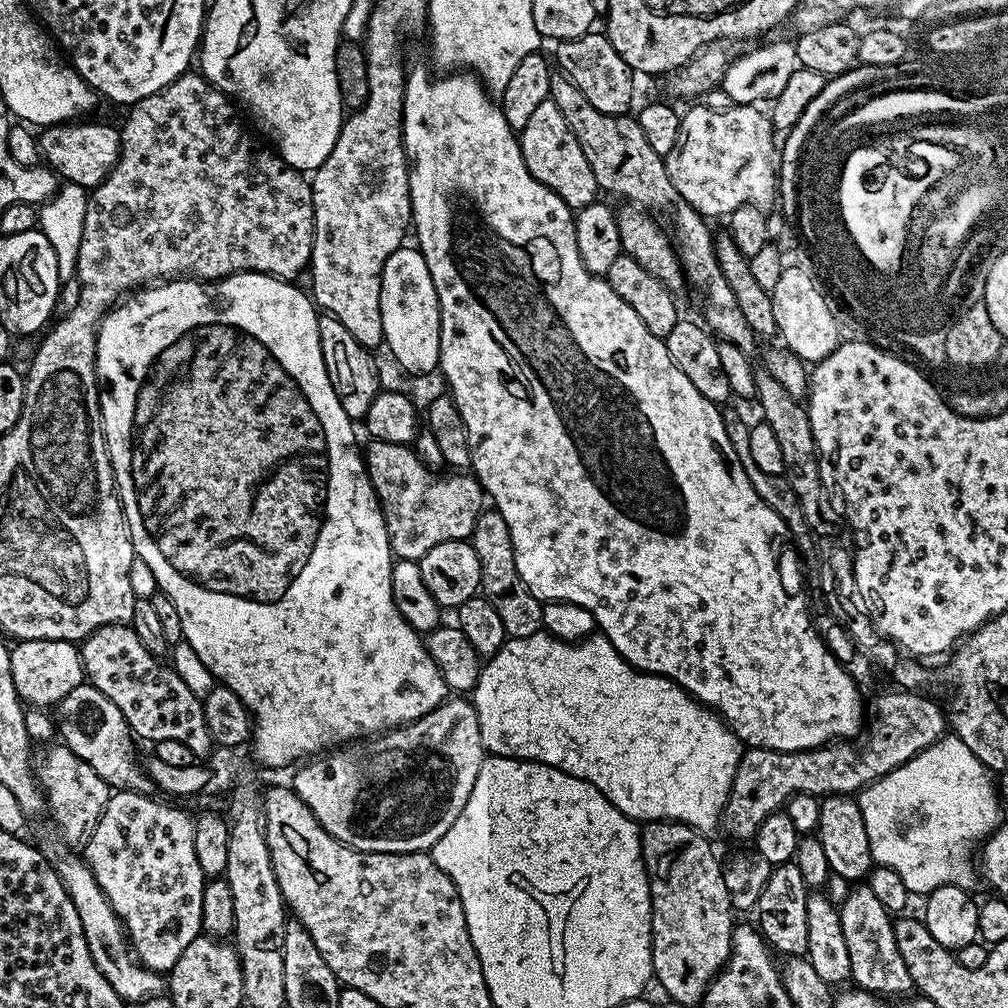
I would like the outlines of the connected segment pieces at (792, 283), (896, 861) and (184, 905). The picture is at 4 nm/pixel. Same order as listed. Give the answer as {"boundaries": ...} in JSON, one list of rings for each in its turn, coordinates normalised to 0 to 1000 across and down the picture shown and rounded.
{"boundaries":[[[[779,265],[772,284],[765,286],[764,291],[773,336],[778,336],[775,337],[777,344],[791,355],[799,359],[817,357],[835,339],[833,321],[809,276],[800,267]]],[[[947,728],[937,729],[934,734],[927,736],[922,742],[915,744],[907,752],[903,752],[903,756],[891,760],[891,764],[871,772],[866,778],[853,783],[851,797],[855,804],[855,815],[859,815],[859,831],[863,831],[863,847],[866,854],[872,860],[887,863],[887,867],[891,867],[891,871],[895,871],[895,875],[900,879],[902,886],[905,887],[909,887],[909,885],[920,887],[926,885],[931,879],[938,879],[939,877],[945,877],[951,881],[961,883],[967,882],[968,869],[970,873],[970,842],[994,816],[994,811],[992,811],[994,795],[989,779],[986,777],[985,767],[976,761],[975,756],[966,748],[966,744],[962,744],[962,740],[958,740],[958,736],[951,734]]],[[[112,785],[110,789],[108,789],[107,799],[103,802],[103,807],[97,815],[97,819],[93,823],[93,827],[87,833],[86,837],[82,838],[81,848],[83,852],[86,853],[89,863],[93,867],[93,871],[101,883],[101,887],[105,887],[105,891],[109,895],[113,907],[119,912],[119,916],[122,917],[128,938],[136,953],[150,962],[150,964],[166,966],[170,964],[173,954],[177,954],[181,942],[185,942],[185,938],[188,938],[188,935],[192,935],[192,931],[199,928],[200,883],[204,876],[204,870],[196,857],[196,850],[193,846],[193,819],[191,811],[187,811],[181,803],[174,802],[171,798],[162,798],[161,795],[154,794],[153,791],[154,789],[144,788],[142,786]]]]}

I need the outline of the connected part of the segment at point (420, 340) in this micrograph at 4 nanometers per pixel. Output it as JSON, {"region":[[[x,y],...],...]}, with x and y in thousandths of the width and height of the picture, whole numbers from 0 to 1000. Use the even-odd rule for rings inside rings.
{"region":[[[397,245],[379,268],[377,307],[381,341],[389,353],[405,369],[434,368],[437,359],[437,301],[416,245]]]}

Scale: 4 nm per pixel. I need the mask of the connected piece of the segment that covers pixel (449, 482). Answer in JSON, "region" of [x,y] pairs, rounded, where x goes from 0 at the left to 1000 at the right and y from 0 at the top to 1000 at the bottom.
{"region":[[[369,437],[363,444],[363,463],[369,484],[373,487],[373,497],[381,509],[385,537],[389,543],[390,553],[398,556],[411,556],[416,558],[435,538],[447,536],[464,536],[468,531],[470,522],[474,518],[476,509],[482,504],[482,489],[476,483],[475,476],[468,470],[431,470],[425,465],[406,441],[392,440],[382,437]]]}

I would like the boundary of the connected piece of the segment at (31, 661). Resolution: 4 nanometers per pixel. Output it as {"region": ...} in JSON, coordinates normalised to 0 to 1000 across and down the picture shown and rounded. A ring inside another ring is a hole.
{"region":[[[22,635],[10,646],[10,669],[14,673],[16,687],[25,699],[33,698],[36,702],[48,702],[59,698],[69,685],[84,678],[83,658],[79,652],[78,642],[70,635]]]}

